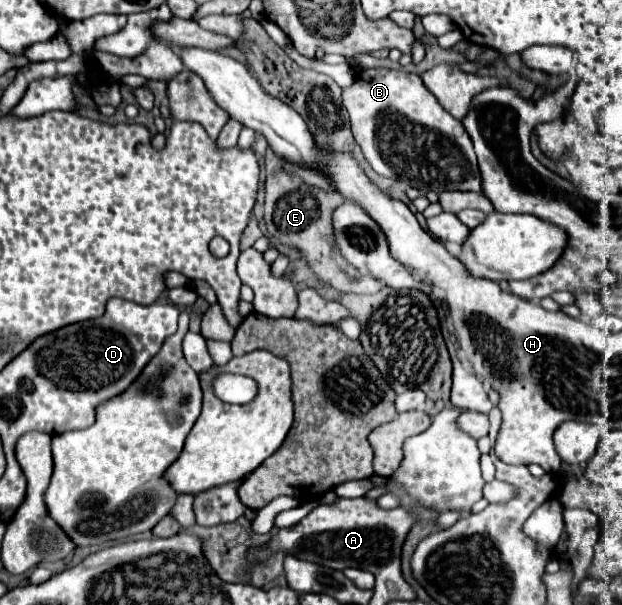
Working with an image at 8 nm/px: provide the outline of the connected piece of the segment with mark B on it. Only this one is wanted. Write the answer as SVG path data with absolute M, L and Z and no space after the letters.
M363 69L355 83L343 89L343 103L349 111L353 137L359 143L365 159L369 165L383 177L401 179L407 185L419 191L481 191L483 179L479 175L479 165L475 159L473 143L461 125L459 119L449 115L437 99L429 93L423 85L421 77L411 71L397 71L397 69Z

